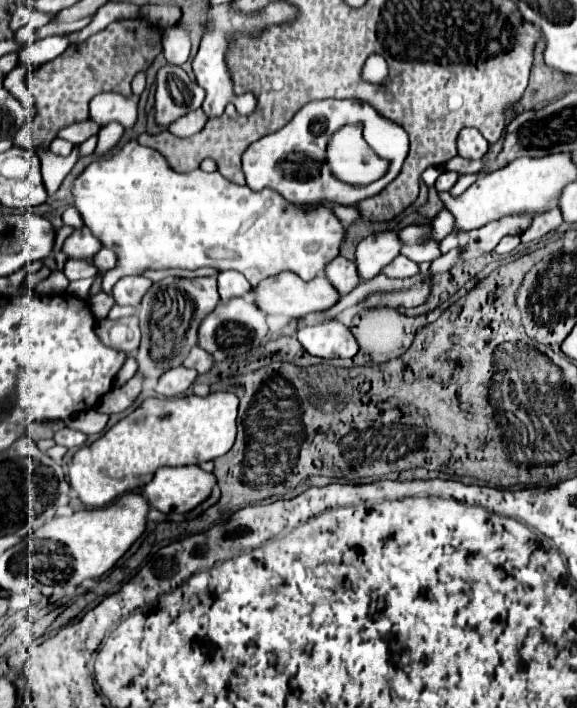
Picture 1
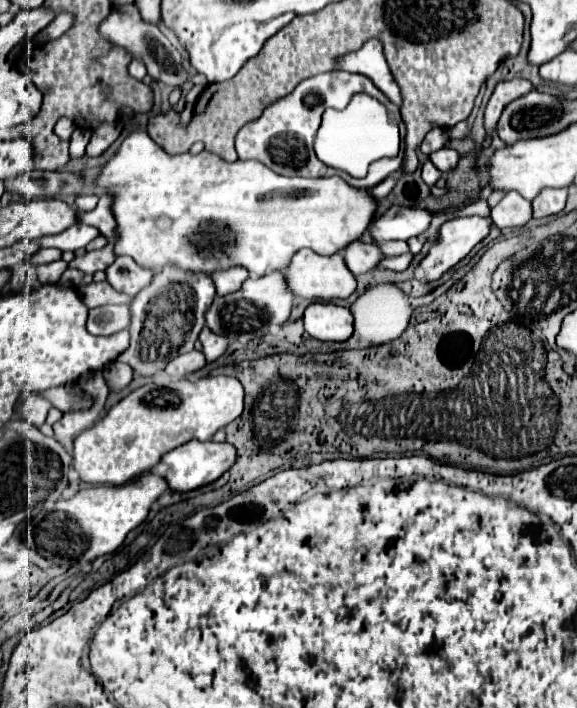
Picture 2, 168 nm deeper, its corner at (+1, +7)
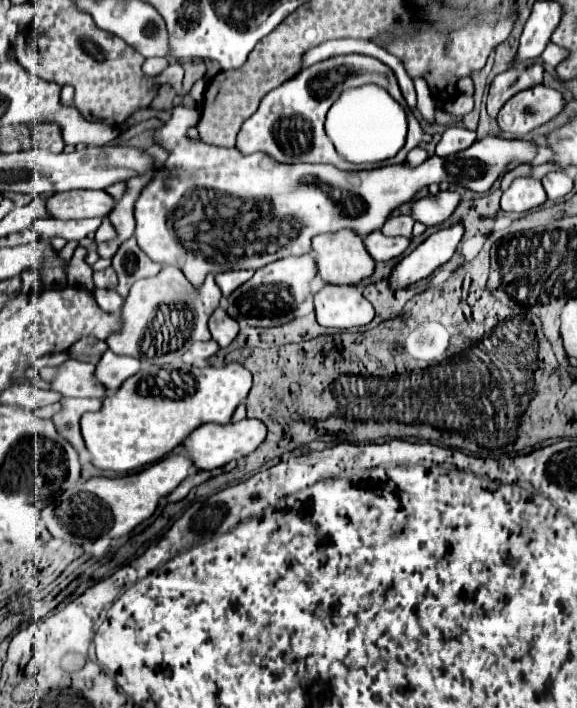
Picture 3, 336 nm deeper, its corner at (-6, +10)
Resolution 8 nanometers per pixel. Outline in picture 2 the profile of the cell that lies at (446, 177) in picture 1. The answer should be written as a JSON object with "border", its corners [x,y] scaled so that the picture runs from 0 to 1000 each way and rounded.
{"border":[[[764,209],[764,212],[750,215],[744,223],[764,243],[782,243],[795,229],[795,218],[782,209]]]}

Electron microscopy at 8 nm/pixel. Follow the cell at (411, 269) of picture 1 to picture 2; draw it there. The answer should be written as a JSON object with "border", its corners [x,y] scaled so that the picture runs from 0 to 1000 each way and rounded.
{"border":[[[678,339],[678,342],[664,342],[664,345],[660,345],[660,356],[664,356],[667,362],[692,362],[692,359],[709,356],[709,347],[705,347],[705,342],[698,342],[698,339]]]}

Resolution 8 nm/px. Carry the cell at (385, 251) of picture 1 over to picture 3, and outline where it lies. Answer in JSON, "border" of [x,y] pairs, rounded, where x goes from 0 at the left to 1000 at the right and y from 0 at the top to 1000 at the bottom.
{"border":[[[763,270],[752,278],[742,275],[735,281],[724,281],[714,292],[714,306],[721,312],[731,312],[738,321],[763,318],[787,301],[794,287],[797,287],[794,270]]]}

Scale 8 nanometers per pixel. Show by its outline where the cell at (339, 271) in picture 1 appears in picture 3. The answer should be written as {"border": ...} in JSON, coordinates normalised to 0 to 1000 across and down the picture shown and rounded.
{"border":[[[645,326],[631,335],[631,346],[648,369],[672,369],[697,360],[711,340],[707,335],[666,335],[659,326]]]}

